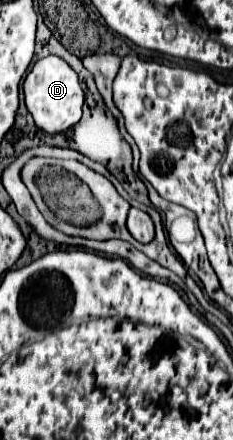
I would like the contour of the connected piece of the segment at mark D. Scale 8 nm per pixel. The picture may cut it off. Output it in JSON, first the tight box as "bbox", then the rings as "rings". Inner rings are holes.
{"bbox":[23,55,83,133],"rings":[[[49,55],[33,63],[31,71],[23,81],[23,95],[27,111],[33,115],[35,125],[45,133],[61,133],[81,119],[83,89],[79,85],[77,73],[57,55]]]}

